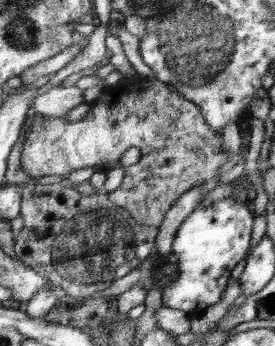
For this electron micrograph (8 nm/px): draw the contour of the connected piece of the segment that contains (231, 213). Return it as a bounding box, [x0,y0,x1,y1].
[162,198,252,315]

